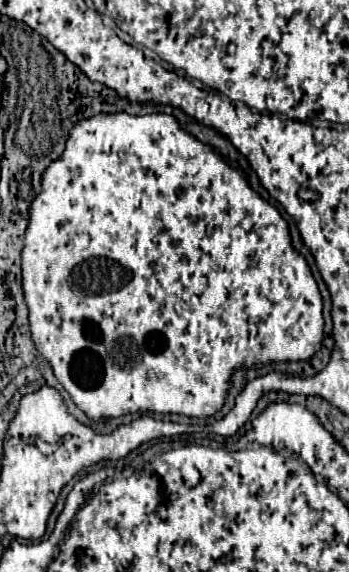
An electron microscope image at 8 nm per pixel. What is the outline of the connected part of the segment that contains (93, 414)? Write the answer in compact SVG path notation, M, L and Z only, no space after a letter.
M100 112L92 118L80 118L72 126L64 152L44 170L40 194L30 202L22 248L22 288L36 350L52 366L54 376L70 394L72 402L96 422L134 412L182 414L188 418L214 416L224 406L236 368L262 368L270 362L310 360L324 340L322 296L308 262L292 246L288 222L272 204L250 188L238 164L230 166L212 146L186 132L170 114L132 116L126 112Z

